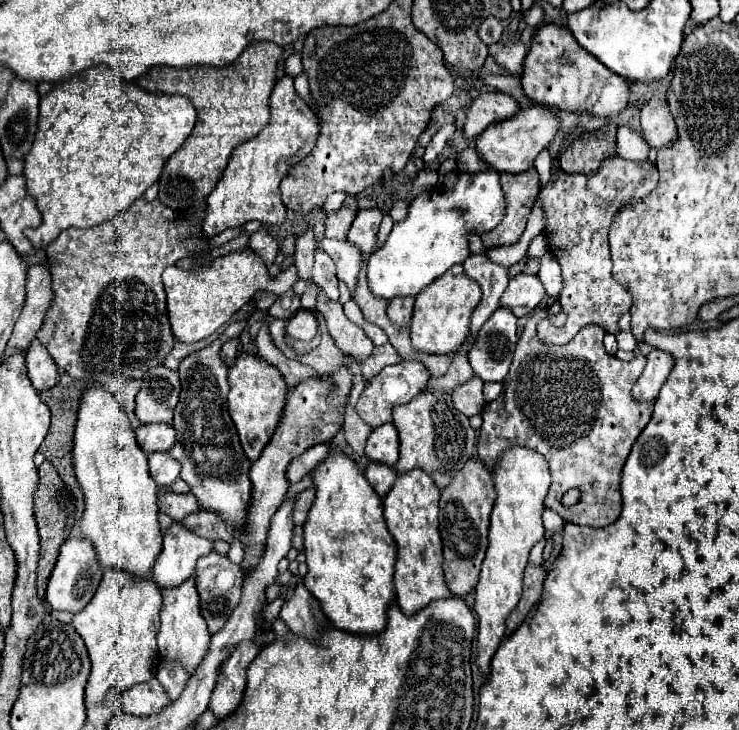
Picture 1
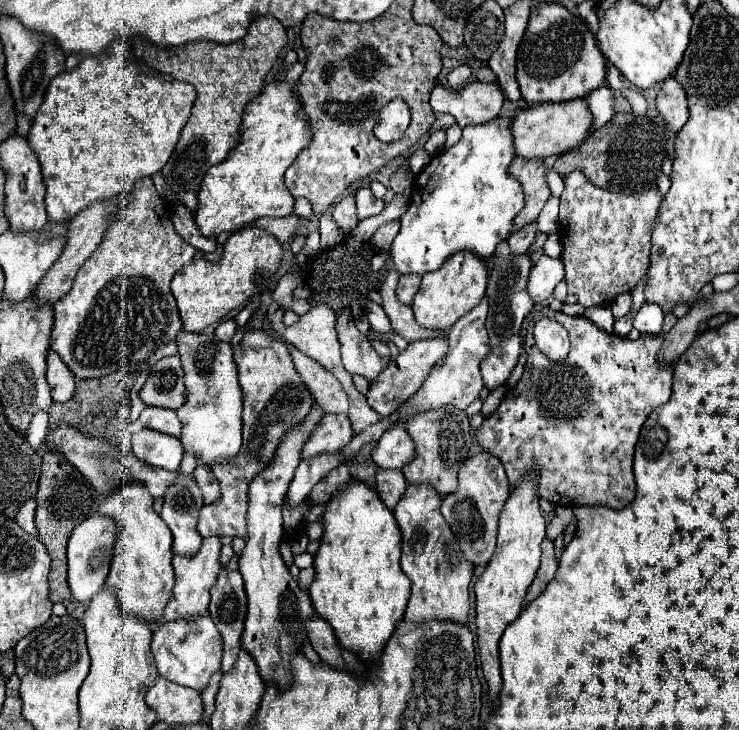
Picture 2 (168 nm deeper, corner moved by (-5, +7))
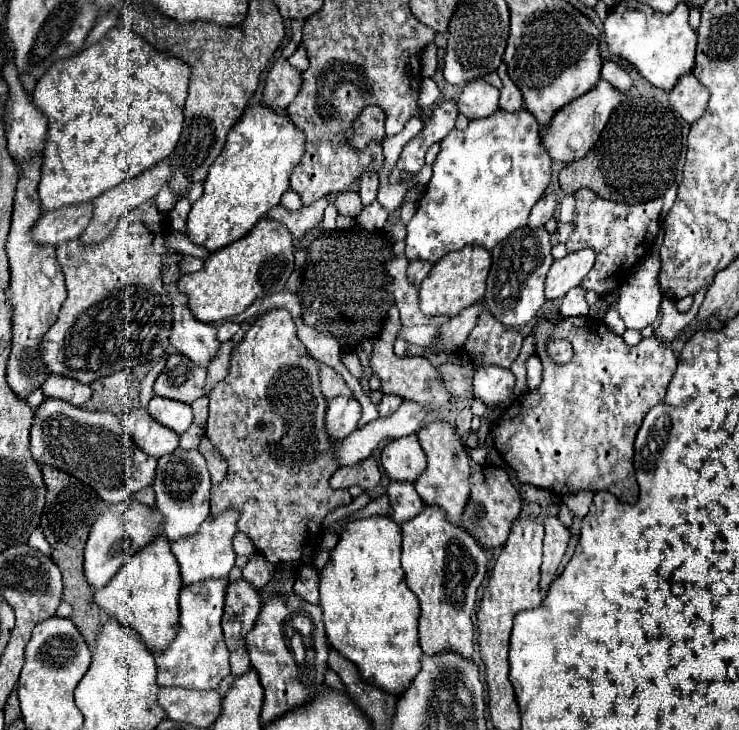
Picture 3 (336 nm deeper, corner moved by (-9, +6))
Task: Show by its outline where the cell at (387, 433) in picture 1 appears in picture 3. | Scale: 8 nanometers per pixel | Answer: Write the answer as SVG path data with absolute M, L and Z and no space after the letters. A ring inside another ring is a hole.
M415 434L391 440L381 452L381 464L391 480L415 482L415 478L425 470L425 452L419 446Z

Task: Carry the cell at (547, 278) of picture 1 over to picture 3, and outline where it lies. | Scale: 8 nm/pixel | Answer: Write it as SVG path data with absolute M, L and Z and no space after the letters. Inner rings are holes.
M573 288L569 294L563 296L561 304L561 316L587 316L589 314L589 304L585 302L585 294L575 294L577 288Z

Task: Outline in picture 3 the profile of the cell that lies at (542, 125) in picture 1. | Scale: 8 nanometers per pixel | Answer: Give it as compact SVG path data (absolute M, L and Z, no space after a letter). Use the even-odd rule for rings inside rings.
M601 80L593 90L589 90L587 94L579 96L571 104L565 104L561 110L557 110L553 114L551 122L541 130L541 144L547 150L547 154L551 156L551 160L553 162L581 160L593 148L593 144L599 140L611 112L623 98L625 96L619 96L619 92L615 92L613 88L609 88L609 84L605 80Z

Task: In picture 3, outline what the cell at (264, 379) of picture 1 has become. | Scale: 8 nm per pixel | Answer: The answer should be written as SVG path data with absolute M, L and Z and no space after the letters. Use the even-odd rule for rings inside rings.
M271 310L265 312L263 316L259 316L251 328L247 330L247 334L243 336L243 340L233 348L231 352L231 362L229 362L229 372L227 376L211 390L209 394L209 420L207 420L207 438L211 440L211 444L221 452L221 456L227 460L229 468L227 468L227 476L221 484L211 488L211 516L219 516L225 510L235 510L239 512L239 520L237 520L237 528L241 532L245 532L255 550L263 554L263 558L267 558L271 564L281 564L281 562L293 562L295 568L299 566L307 566L313 562L313 554L317 548L317 542L321 538L321 530L323 530L323 518L337 506L341 504L349 504L353 498L347 490L333 490L329 486L329 478L335 472L335 468L331 468L331 464L327 464L327 448L331 448L331 444L335 444L333 440L327 440L325 434L325 410L327 410L327 402L323 400L323 394L319 390L319 372L317 372L317 362L307 354L307 350L303 348L301 340L295 334L295 324L291 320L291 314L287 310ZM285 432L289 434L289 448L283 444L283 436Z

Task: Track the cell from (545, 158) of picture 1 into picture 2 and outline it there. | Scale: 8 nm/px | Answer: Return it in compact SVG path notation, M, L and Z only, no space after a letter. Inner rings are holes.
M547 171L547 183L549 183L551 195L561 197L561 193L563 193L563 179L555 171Z

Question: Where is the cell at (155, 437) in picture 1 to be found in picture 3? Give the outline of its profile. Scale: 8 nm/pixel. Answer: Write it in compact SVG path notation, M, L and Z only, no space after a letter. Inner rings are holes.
M155 396L149 402L147 412L149 412L149 416L153 420L157 420L159 424L175 430L177 434L183 434L191 426L191 420L193 420L189 404L183 404L183 402L177 402L177 400L159 398L159 396Z

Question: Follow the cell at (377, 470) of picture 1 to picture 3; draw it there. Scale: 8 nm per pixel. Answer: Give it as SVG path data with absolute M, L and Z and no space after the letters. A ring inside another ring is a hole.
M391 482L387 488L387 496L393 508L391 518L397 524L403 524L407 518L411 520L415 514L421 512L423 500L415 492L415 486L411 482Z

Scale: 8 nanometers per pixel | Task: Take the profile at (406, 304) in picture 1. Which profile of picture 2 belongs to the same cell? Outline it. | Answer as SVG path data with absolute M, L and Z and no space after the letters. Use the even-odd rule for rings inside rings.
M403 275L399 279L399 287L397 287L399 301L411 305L415 293L419 291L419 283L421 283L421 275Z

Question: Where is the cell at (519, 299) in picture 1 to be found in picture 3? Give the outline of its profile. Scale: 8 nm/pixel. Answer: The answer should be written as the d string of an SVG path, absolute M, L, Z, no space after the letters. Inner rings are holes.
M583 248L579 252L567 254L561 260L555 260L547 272L545 280L545 298L557 300L567 294L567 290L581 284L587 272L595 264L595 252L591 248Z

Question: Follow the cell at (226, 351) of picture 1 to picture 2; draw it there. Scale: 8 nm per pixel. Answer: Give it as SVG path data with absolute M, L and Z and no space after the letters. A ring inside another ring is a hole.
M227 319L227 321L219 323L217 329L215 329L215 337L217 337L219 341L227 341L227 343L229 343L229 339L231 339L233 335L235 335L235 321L233 321L233 319Z

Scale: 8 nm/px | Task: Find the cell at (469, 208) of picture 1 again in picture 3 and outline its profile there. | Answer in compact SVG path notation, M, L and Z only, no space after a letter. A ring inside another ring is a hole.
M499 110L487 120L469 122L465 130L451 130L441 142L441 152L433 162L433 176L427 184L425 194L419 200L417 212L407 224L407 248L405 256L409 262L423 260L435 264L447 252L461 250L463 246L477 244L485 250L493 250L511 232L527 224L527 216L533 204L543 196L551 180L551 158L539 140L539 124L527 110L505 112Z

